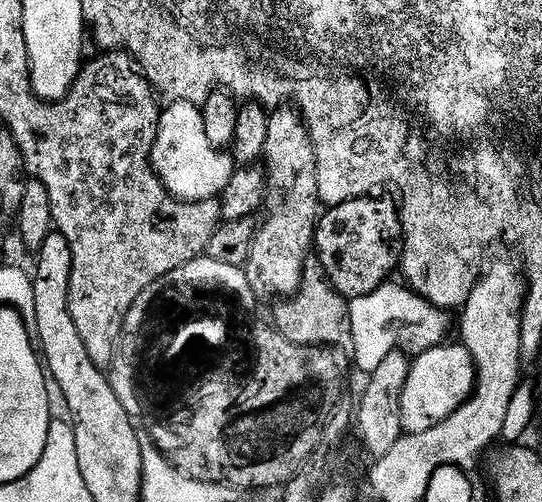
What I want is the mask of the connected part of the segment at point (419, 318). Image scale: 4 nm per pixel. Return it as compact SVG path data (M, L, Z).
M386 282L375 291L354 296L348 301L351 348L354 348L353 356L365 374L369 374L381 359L398 347L397 335L400 332L405 332L406 338L413 340L421 328L421 338L413 342L416 351L433 348L444 343L448 337L450 315L444 309L428 304L416 292L401 288L396 288L392 282Z

